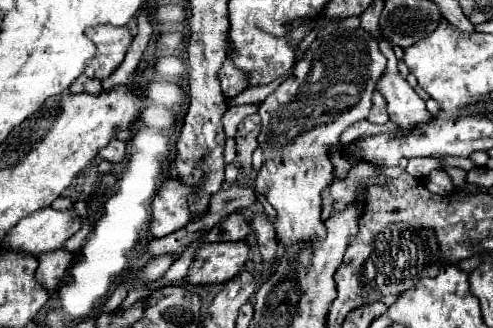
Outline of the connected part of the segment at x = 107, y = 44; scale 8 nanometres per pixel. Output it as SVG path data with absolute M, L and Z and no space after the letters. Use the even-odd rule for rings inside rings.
M100 25L100 27L94 27L88 33L88 37L96 45L98 51L96 51L96 57L92 59L92 63L88 65L86 75L104 81L124 61L124 55L132 43L132 33L128 27Z

